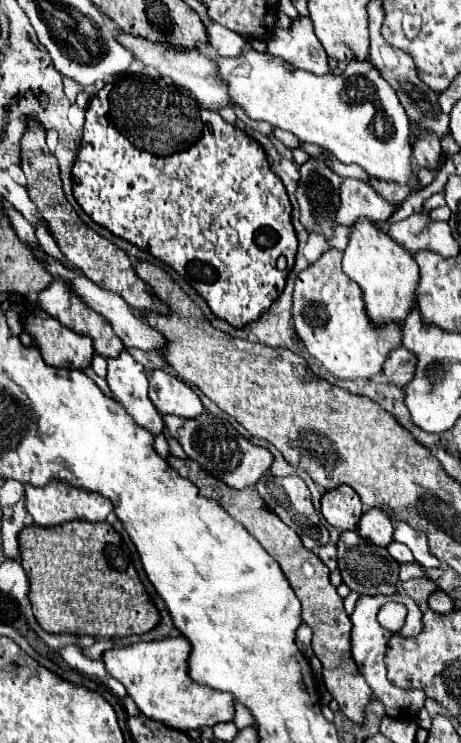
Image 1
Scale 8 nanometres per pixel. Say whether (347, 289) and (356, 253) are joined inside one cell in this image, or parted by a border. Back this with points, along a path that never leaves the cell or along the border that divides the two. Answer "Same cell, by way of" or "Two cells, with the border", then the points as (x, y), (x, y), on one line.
Two cells, with the border (343, 251), (342, 271), (361, 287), (364, 294), (366, 311), (370, 315), (372, 323), (380, 326), (386, 323), (399, 323), (402, 325)

